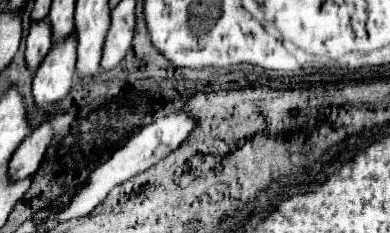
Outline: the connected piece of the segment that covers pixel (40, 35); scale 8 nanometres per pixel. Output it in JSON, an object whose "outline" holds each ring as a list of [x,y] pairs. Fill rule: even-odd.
{"outline":[[[36,21],[30,27],[30,35],[26,39],[26,67],[30,73],[34,73],[40,63],[44,61],[44,55],[48,55],[52,43],[50,43],[52,31],[46,21]]]}

